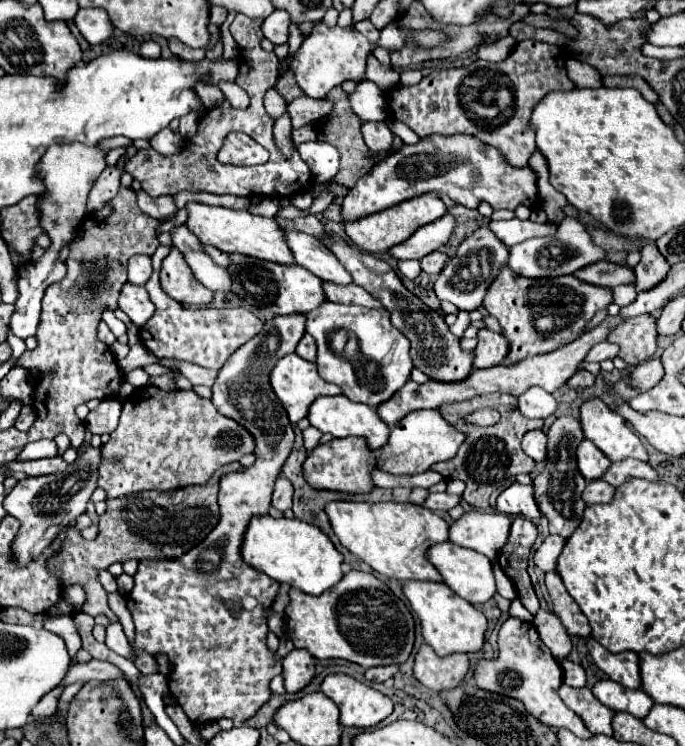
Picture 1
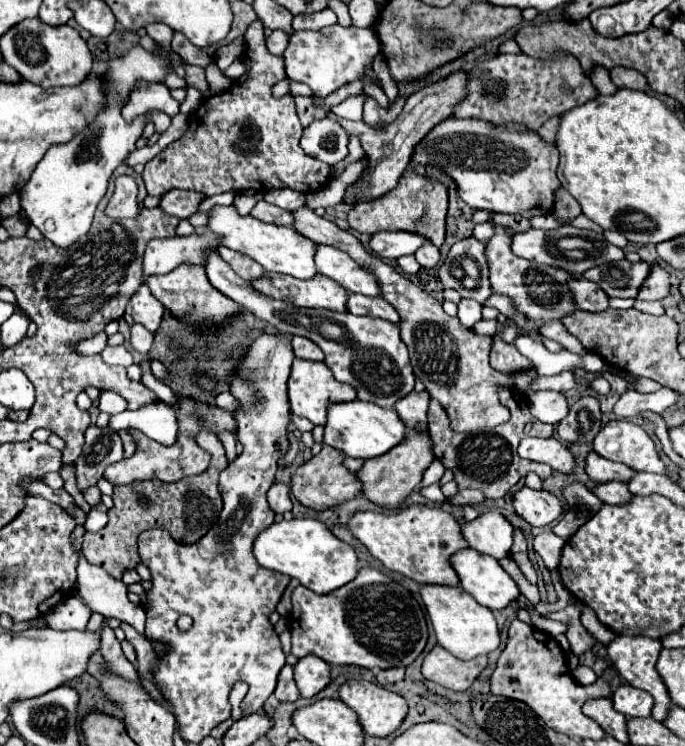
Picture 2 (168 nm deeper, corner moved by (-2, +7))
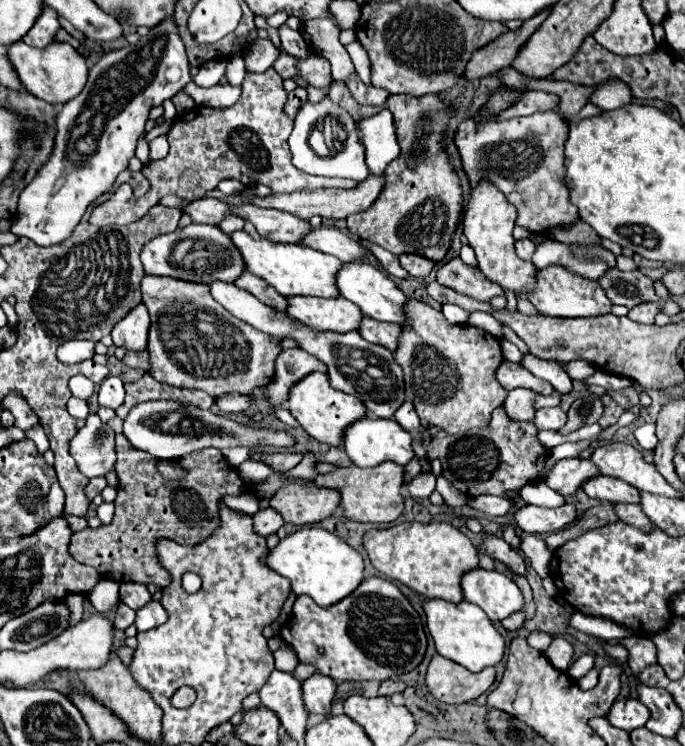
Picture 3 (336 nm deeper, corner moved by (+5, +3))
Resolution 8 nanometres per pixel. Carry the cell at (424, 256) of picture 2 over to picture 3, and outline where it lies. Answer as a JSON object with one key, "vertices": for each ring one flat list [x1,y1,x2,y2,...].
{"vertices":[[404,253,400,255,400,265,412,275,412,277,428,277,434,263,430,259,424,259,422,255,412,255,412,253]]}

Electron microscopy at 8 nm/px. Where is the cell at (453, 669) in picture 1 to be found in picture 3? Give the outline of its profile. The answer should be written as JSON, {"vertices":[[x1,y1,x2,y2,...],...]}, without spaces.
{"vertices":[[436,653,428,665,426,685,438,701,458,705,480,697,494,683,494,677,494,667,472,673,462,665,452,663,450,659]]}

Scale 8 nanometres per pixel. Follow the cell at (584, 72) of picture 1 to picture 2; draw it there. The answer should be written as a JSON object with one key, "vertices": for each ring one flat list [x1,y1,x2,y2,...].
{"vertices":[[595,69,595,73,591,73,591,81,593,81,593,85,597,87,597,91,601,95,617,93,617,85,611,81,607,69]]}

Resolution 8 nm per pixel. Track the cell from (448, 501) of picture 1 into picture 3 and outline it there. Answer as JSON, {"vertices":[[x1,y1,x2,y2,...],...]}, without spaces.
{"vertices":[[480,495,480,497,468,499,468,505,486,515,500,517,500,515,506,515,514,503,510,499,502,499,502,497,494,497,494,495]]}

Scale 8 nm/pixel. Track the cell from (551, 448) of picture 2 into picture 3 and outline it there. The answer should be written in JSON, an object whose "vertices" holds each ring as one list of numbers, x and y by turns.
{"vertices":[[560,459,556,461,546,477,546,485,560,495,572,495,586,479,598,475,600,471,590,459]]}

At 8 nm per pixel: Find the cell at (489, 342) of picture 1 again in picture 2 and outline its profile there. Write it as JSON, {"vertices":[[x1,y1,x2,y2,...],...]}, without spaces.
{"vertices":[[493,335,493,349,491,349,491,367,501,373,519,373,523,369,531,369,533,363,523,357,515,345,501,341,499,335]]}

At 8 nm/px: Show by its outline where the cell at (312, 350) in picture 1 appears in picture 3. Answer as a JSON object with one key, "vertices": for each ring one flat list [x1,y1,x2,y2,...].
{"vertices":[[284,349,276,357,276,373,268,385,268,399,272,405,278,405,288,399,288,389,312,371,326,371,326,365,304,349]]}

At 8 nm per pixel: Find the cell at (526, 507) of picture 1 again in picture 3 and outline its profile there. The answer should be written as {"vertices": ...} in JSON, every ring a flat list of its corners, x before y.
{"vertices":[[564,503,556,509,544,509,536,505,522,505,514,511,516,525,532,535,544,535,552,533,556,529,562,529,570,525,576,519,576,509,570,503]]}

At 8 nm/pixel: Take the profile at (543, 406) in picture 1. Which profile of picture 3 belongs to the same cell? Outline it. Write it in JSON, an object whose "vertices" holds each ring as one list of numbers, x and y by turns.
{"vertices":[[560,407,538,409,532,423,536,425,538,431,542,431,542,429,554,429,554,431,558,431,566,423,566,413]]}

